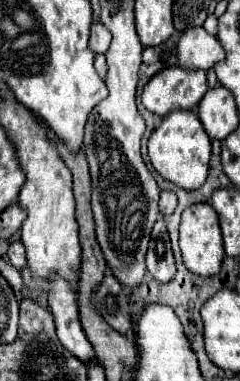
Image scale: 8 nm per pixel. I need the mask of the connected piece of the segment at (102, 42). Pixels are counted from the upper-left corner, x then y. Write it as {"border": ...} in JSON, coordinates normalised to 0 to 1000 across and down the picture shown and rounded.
{"border":[[[388,60],[379,66],[379,102],[371,102],[371,129],[388,139],[438,139],[463,108],[463,87],[438,76],[438,66],[421,60]]]}

